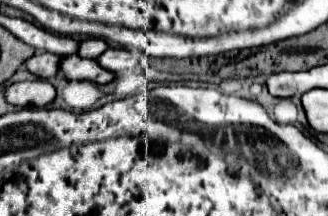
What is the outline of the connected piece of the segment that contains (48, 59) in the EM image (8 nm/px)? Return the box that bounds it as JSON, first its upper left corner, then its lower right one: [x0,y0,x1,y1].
[25,52,61,78]

